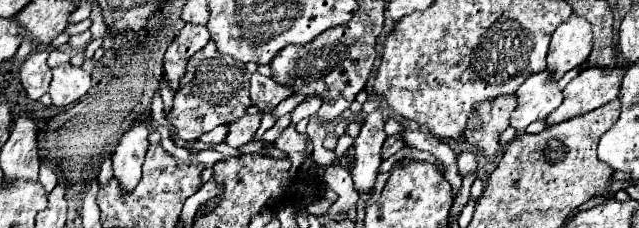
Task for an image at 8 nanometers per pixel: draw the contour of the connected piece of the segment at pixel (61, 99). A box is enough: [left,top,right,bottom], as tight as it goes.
[50,64,90,108]

